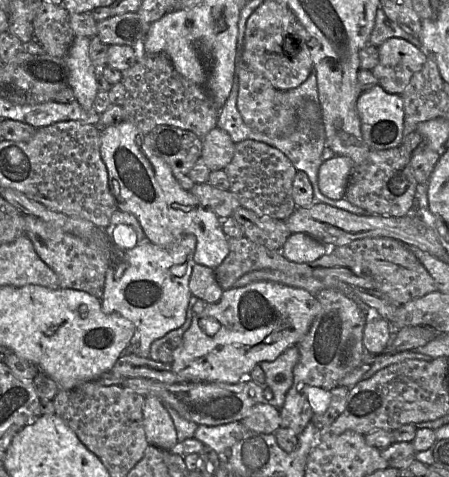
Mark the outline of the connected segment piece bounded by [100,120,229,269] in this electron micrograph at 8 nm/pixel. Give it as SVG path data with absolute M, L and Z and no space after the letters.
M124 120L102 129L100 153L118 210L133 214L151 243L168 247L182 236L192 234L197 241L193 256L195 264L215 269L223 262L229 247L222 220L179 185L170 166L151 151L145 135L134 124Z

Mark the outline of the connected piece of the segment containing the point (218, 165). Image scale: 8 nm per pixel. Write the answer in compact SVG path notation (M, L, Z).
M217 126L204 137L201 157L211 171L224 170L233 158L235 145L230 135Z

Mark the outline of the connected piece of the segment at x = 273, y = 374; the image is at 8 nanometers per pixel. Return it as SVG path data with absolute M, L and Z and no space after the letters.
M292 346L274 361L259 363L265 374L265 385L273 393L270 404L279 410L283 407L286 394L293 384L293 370L298 361L299 350L297 346Z

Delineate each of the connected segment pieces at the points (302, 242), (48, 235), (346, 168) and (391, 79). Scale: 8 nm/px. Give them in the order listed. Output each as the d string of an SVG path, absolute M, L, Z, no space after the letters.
M297 232L290 234L281 253L291 262L312 262L327 253L327 246L305 233Z
M25 215L25 236L32 242L37 254L58 276L60 288L87 292L101 300L107 269L112 265L113 253L88 244L81 238L66 233L43 220Z
M336 155L324 161L318 172L318 185L321 193L333 200L345 198L354 167L353 161L347 156Z
M389 38L378 46L379 61L371 70L373 75L378 79L379 85L390 94L401 95L412 77L419 72L427 58L428 54L424 49L418 48L410 42L401 38Z

